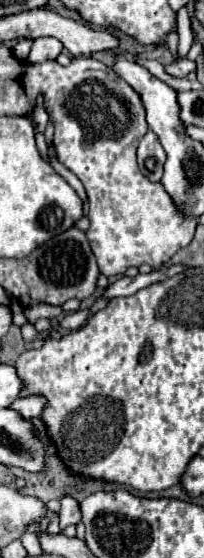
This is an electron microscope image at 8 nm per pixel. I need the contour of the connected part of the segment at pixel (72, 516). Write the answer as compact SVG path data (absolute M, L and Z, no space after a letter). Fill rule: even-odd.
M63 497L61 499L61 511L59 511L59 529L63 533L63 529L67 525L77 525L81 521L81 511L79 511L79 505L73 497Z

